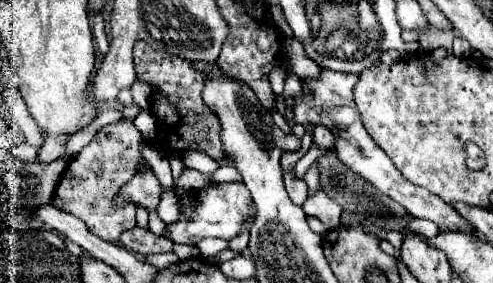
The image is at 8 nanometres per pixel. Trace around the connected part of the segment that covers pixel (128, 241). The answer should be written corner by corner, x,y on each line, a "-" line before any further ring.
134,227
134,229
124,231
120,235
120,245
126,247
126,249
130,249
132,253
150,255
150,253
170,253
174,243
170,239
164,239
160,235
154,235
148,229

